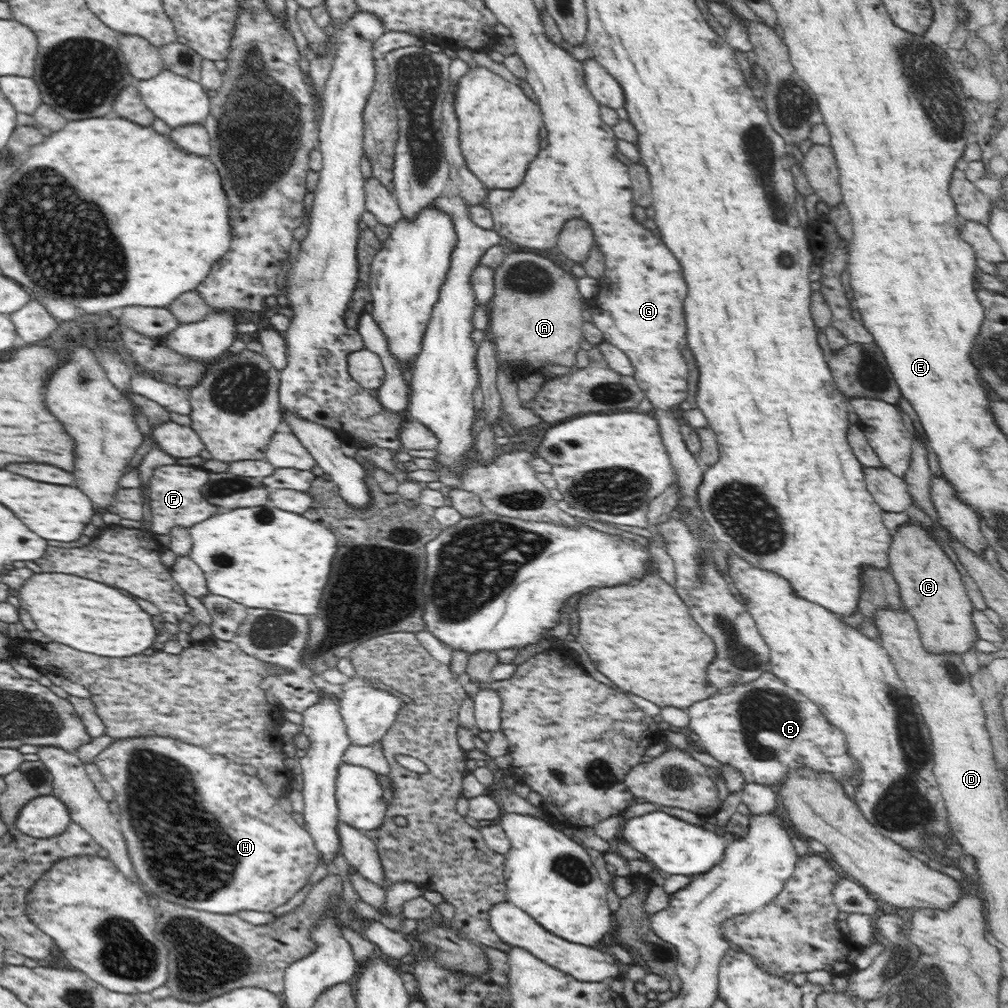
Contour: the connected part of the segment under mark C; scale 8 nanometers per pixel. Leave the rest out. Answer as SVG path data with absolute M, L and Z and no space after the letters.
M910 520L908 524L902 524L900 528L892 532L892 541L888 554L889 568L891 575L899 588L899 595L902 599L905 610L917 624L921 643L930 654L964 654L979 639L978 631L972 621L972 603L966 593L966 588L960 579L960 573L944 553L942 547L932 538L931 534L924 530L918 523Z

